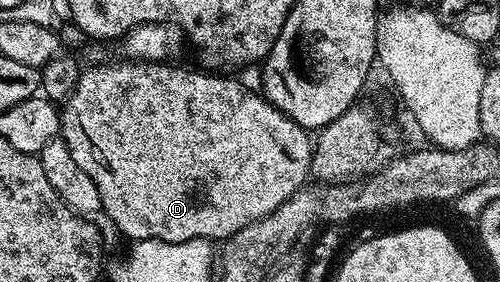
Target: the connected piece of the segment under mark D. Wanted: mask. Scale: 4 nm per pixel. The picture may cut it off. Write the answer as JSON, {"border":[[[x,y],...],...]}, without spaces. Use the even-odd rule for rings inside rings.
{"border":[[[122,61],[122,62],[123,62],[123,63],[107,63],[107,64],[105,64],[105,65],[104,65],[104,67],[91,67],[91,68],[89,68],[89,69],[88,69],[88,67],[87,67],[87,68],[86,68],[86,70],[84,70],[84,71],[83,71],[83,72],[82,72],[82,75],[81,75],[81,77],[80,77],[80,79],[79,79],[79,83],[78,83],[78,85],[77,85],[77,86],[76,86],[76,87],[75,87],[75,91],[74,91],[74,92],[72,92],[72,94],[71,94],[71,95],[70,95],[70,96],[68,96],[68,98],[67,98],[67,100],[66,100],[66,102],[65,102],[65,106],[64,106],[64,107],[63,107],[63,108],[62,108],[62,111],[61,111],[61,137],[62,137],[62,139],[63,139],[63,140],[64,140],[64,141],[66,141],[66,142],[67,142],[67,145],[68,145],[68,147],[69,147],[69,149],[70,149],[70,150],[71,150],[71,151],[72,151],[72,155],[73,155],[73,160],[74,160],[74,161],[77,161],[77,163],[78,163],[78,164],[79,164],[79,166],[80,166],[80,167],[81,167],[81,169],[83,169],[83,170],[84,170],[84,171],[85,171],[85,173],[87,173],[87,174],[88,174],[88,175],[89,175],[89,177],[91,177],[91,178],[92,178],[92,179],[93,179],[93,181],[95,181],[95,182],[96,182],[96,187],[97,187],[97,189],[98,189],[98,190],[99,190],[99,191],[100,191],[100,201],[101,201],[101,203],[102,203],[102,210],[101,210],[101,211],[102,211],[102,214],[103,214],[103,215],[105,215],[105,214],[107,214],[107,215],[108,215],[108,217],[109,217],[109,218],[111,218],[111,223],[112,223],[112,225],[113,225],[113,226],[115,226],[115,227],[116,227],[116,229],[117,229],[117,230],[119,230],[119,231],[120,231],[120,233],[121,233],[121,234],[123,234],[123,235],[128,235],[128,237],[129,237],[129,238],[128,238],[128,240],[131,240],[131,241],[138,241],[138,240],[140,240],[140,239],[160,239],[160,240],[161,240],[161,241],[169,241],[169,242],[170,242],[170,243],[176,243],[176,242],[177,242],[177,241],[189,241],[189,240],[190,240],[190,239],[209,239],[209,240],[212,240],[212,241],[225,241],[225,240],[226,240],[226,239],[227,239],[227,238],[228,238],[228,237],[229,237],[229,236],[230,236],[230,235],[232,235],[232,234],[233,234],[233,233],[237,233],[237,232],[238,232],[238,231],[240,231],[240,230],[241,230],[241,229],[245,229],[245,225],[253,225],[253,221],[257,221],[257,220],[258,220],[258,219],[260,219],[260,218],[261,218],[261,217],[265,217],[265,216],[266,216],[266,215],[268,215],[268,214],[269,214],[269,213],[273,213],[273,209],[277,209],[277,208],[278,208],[278,207],[280,207],[280,205],[282,205],[282,203],[284,203],[284,202],[285,202],[285,201],[286,201],[286,200],[287,200],[287,199],[288,199],[288,198],[289,198],[289,197],[293,197],[293,193],[294,193],[294,192],[295,192],[295,191],[297,191],[297,190],[299,190],[299,188],[300,188],[300,187],[302,187],[302,186],[304,186],[304,184],[306,184],[306,183],[307,183],[307,182],[308,182],[308,179],[307,179],[307,177],[308,177],[308,178],[309,178],[309,176],[310,176],[310,175],[311,175],[311,174],[312,174],[312,152],[313,152],[313,139],[312,139],[312,136],[311,136],[311,135],[310,135],[310,134],[309,134],[309,131],[308,131],[308,128],[305,128],[305,127],[302,127],[302,126],[301,126],[301,125],[299,125],[299,124],[297,124],[297,123],[295,123],[295,122],[294,122],[294,120],[292,120],[292,119],[291,119],[291,118],[290,118],[290,116],[288,116],[288,115],[287,115],[287,114],[286,114],[286,113],[285,113],[285,112],[283,112],[283,111],[279,111],[279,110],[278,110],[278,109],[276,109],[276,107],[275,107],[275,106],[273,106],[273,105],[272,105],[272,103],[271,103],[271,102],[269,102],[269,100],[267,100],[267,99],[264,99],[264,98],[263,98],[263,96],[262,96],[262,94],[260,94],[260,92],[259,92],[259,91],[258,91],[258,90],[255,90],[255,91],[250,91],[250,89],[249,89],[249,88],[247,88],[247,87],[246,87],[246,85],[245,85],[245,84],[243,84],[243,83],[238,83],[238,81],[237,81],[237,80],[235,80],[235,79],[226,79],[226,77],[225,77],[225,76],[223,76],[223,75],[206,75],[206,73],[205,73],[205,72],[203,72],[203,71],[186,71],[186,69],[185,69],[185,68],[183,68],[183,67],[175,67],[175,66],[179,66],[179,65],[172,65],[172,64],[171,64],[171,63],[170,63],[170,62],[167,62],[167,61],[164,61],[164,62],[162,62],[162,63],[148,63],[148,62],[144,62],[144,61]]]}

